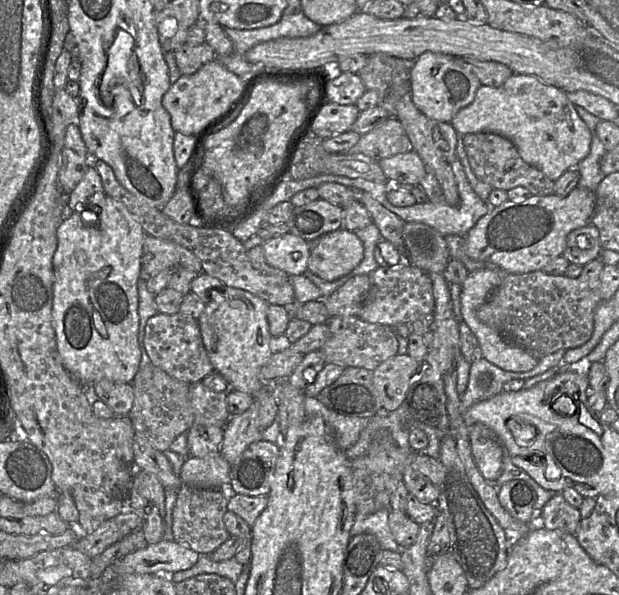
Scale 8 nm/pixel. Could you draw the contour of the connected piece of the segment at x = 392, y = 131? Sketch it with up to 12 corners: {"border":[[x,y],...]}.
{"border":[[390,117],[342,153],[376,160],[414,151]]}

